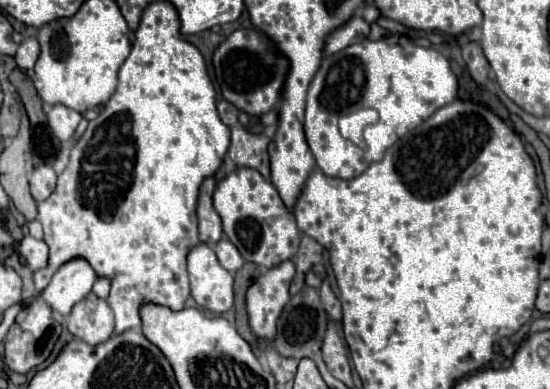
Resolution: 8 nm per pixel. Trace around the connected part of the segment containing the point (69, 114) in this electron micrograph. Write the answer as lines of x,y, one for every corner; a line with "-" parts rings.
55,105
47,113
47,125
55,139
61,143
69,141
75,135
75,129
81,121
81,115
65,105

